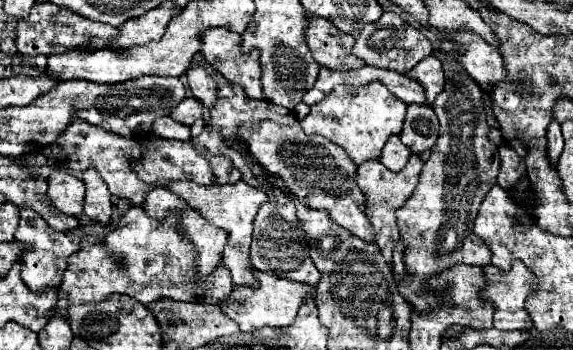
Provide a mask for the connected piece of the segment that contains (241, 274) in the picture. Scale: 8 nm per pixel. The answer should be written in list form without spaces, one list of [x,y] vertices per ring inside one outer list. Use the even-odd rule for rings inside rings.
[[[177,181],[177,183],[157,183],[163,185],[171,191],[175,191],[179,197],[183,197],[203,219],[207,219],[211,225],[221,227],[229,239],[223,251],[223,265],[229,269],[233,285],[247,285],[247,287],[259,287],[259,281],[255,277],[255,269],[251,265],[251,257],[249,257],[249,249],[251,249],[251,233],[253,233],[253,219],[257,215],[257,209],[261,203],[265,203],[267,195],[263,191],[259,191],[257,187],[247,185],[245,181],[237,181],[233,185],[225,185],[225,187],[199,187],[197,183],[189,183],[189,181]]]

